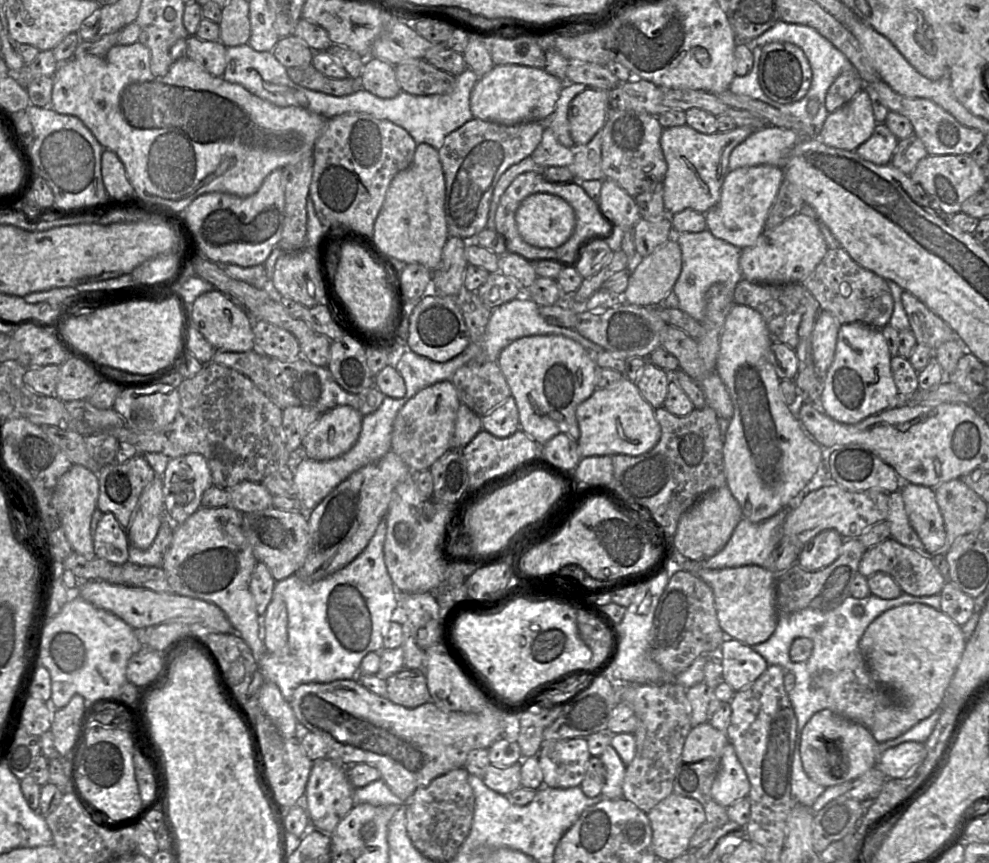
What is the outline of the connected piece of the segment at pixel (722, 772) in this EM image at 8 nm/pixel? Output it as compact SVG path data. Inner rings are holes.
M728 742L723 749L719 772L711 787L713 799L728 808L733 803L748 798L750 782L735 749Z

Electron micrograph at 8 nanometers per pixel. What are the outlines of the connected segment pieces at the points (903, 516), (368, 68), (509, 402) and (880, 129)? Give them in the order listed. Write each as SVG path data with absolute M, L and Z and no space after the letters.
M900 491L889 493L887 521L891 538L904 546L908 546L932 559L933 554L927 552L917 533L911 526L905 504Z
M373 56L364 61L359 87L383 99L394 98L401 92L395 66Z
M511 395L481 419L482 430L498 438L509 437L519 429L518 409Z
M884 122L878 123L871 137L855 151L860 157L876 165L887 165L894 155L898 141Z

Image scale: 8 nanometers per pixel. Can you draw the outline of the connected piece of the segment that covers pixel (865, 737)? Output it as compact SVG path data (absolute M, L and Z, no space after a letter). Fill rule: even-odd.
M824 709L814 714L802 732L800 754L804 771L824 787L840 785L863 776L877 764L878 742L870 729Z

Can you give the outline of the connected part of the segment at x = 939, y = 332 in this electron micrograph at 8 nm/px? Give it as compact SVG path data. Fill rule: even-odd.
M903 291L901 301L917 344L934 351L942 343L958 339L956 332L944 320L911 293Z

